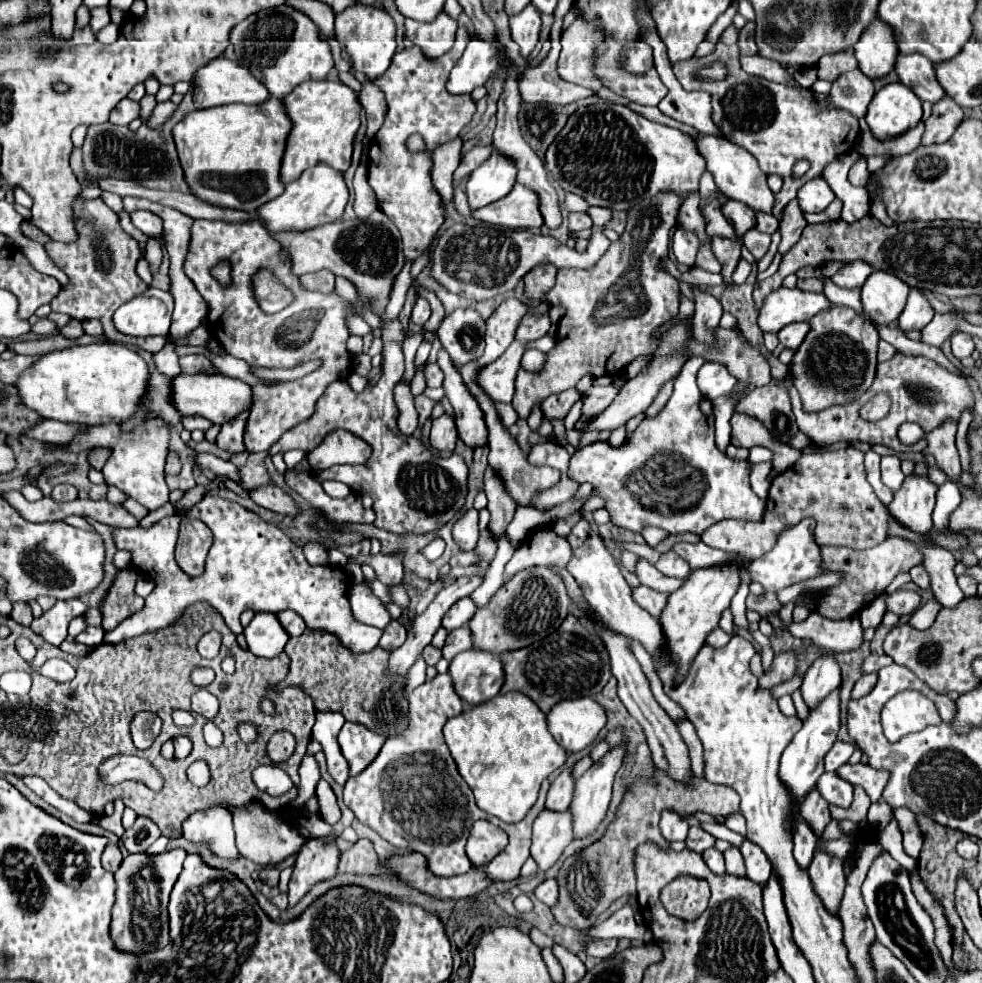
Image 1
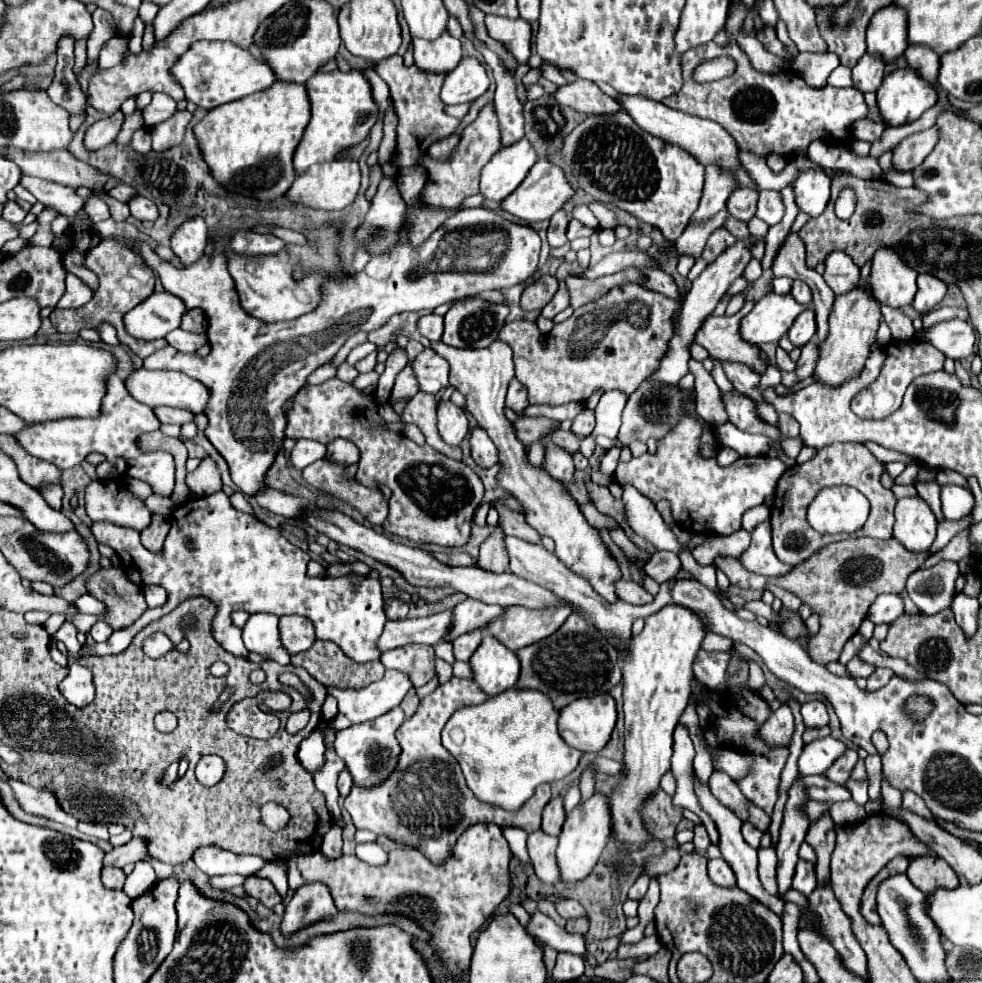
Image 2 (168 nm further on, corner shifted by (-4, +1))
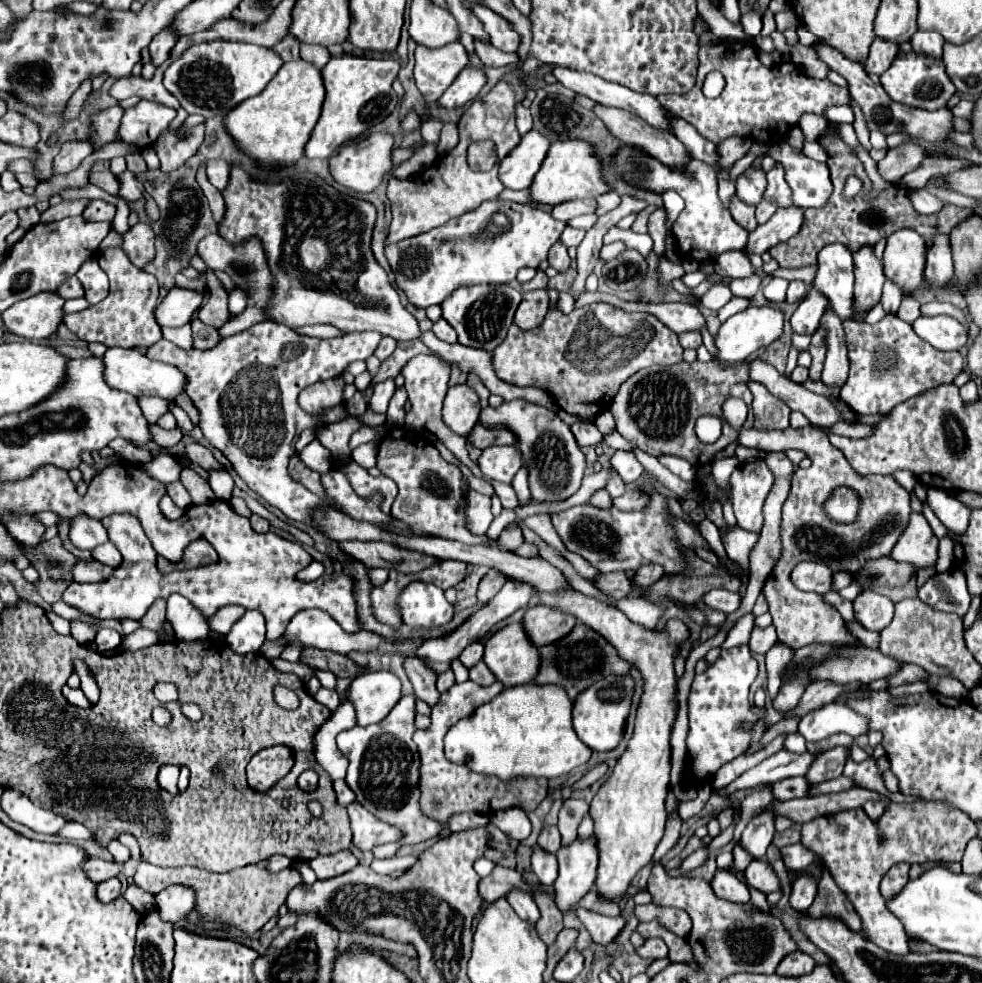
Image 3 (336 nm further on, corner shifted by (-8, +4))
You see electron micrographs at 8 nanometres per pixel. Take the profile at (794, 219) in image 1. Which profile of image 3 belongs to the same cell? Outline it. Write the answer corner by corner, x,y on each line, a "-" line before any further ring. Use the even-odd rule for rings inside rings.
828,308
826,314
822,316
822,326
828,330
828,338
826,338
828,352
826,352
822,382
828,388
840,390
848,378
848,356
846,356
846,346
844,346
842,320

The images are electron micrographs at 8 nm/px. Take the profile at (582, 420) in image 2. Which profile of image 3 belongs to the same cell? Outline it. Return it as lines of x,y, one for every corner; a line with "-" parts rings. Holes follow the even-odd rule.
576,422
570,428
572,428
572,434
574,434
578,446
596,446
602,442
602,434
598,432
598,428
594,424

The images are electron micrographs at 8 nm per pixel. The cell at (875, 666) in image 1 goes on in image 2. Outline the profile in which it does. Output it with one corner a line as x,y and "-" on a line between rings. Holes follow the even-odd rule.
854,657
854,659
848,663
848,671
850,671
852,675
856,675
856,677
868,677
868,675
872,675
874,669
876,669
876,665
870,665
870,663
862,661
860,657

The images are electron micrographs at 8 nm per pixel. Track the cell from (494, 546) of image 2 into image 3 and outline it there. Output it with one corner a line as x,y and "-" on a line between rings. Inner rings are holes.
490,570
482,578
482,582
478,586
478,594
476,596
478,596
480,606
484,606
486,602
490,602
490,598
494,598
494,594
498,594
498,590
504,586
504,582
506,582
506,576
504,574
500,574
496,570

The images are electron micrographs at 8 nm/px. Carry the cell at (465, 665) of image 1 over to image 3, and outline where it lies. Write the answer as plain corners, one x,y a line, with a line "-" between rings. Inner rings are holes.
520,622
494,632
484,648
484,662
504,686
532,682
538,674
540,654

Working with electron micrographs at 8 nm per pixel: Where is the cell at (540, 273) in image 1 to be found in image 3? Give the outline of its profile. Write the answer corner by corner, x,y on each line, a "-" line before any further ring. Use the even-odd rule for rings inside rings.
532,290
526,292
516,316
514,316
514,324
522,330
532,330
538,328
538,324
542,324
542,318
548,312
548,292
546,290

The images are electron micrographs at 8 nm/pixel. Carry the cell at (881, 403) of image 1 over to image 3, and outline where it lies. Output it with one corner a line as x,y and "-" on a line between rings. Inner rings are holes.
886,314
874,326
846,320
844,336
850,358
850,376
840,390
840,398
860,414
884,414
916,394
932,390
934,386
952,384
954,378
966,368
960,352
934,350
928,342
916,336
908,322
900,320
896,314
-
886,360
896,360
896,364
880,370
878,366

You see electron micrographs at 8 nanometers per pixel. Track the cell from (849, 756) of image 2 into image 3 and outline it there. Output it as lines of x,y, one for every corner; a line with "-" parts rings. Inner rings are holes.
832,748
828,752
822,752
814,758
810,764
810,770
806,772
806,780
812,784
838,778
842,774
846,762
846,748

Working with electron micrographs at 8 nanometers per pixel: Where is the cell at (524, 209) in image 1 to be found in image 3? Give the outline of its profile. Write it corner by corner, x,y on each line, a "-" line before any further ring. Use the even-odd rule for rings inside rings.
558,140
550,146
542,170
536,174
532,186
532,202
556,206
576,198
598,198
610,186
602,178
602,162
594,154
594,146
586,140

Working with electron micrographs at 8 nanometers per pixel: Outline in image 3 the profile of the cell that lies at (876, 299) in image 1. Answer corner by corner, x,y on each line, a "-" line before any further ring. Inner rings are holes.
904,228
890,234
882,258
884,274
912,292
922,282
926,250
926,240
916,230

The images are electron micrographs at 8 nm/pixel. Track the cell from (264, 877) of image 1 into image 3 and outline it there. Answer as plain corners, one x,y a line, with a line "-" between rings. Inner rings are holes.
146,862
138,864
134,880
142,890
154,896
172,884
190,886
196,892
194,908
204,922
234,926
248,936
258,932
278,912
278,908
286,900
286,894
294,886
302,884
302,876
296,868
284,868
274,874
258,866
244,866
244,868
226,872
226,874
214,874
214,872
206,872
200,868
188,868
188,866
186,868
158,868

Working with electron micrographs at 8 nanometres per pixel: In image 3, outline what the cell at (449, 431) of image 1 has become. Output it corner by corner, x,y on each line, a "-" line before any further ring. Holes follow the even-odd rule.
468,384
450,386
442,410
446,426
450,426
456,434
466,436
474,428
478,414
480,414
480,400
476,390

